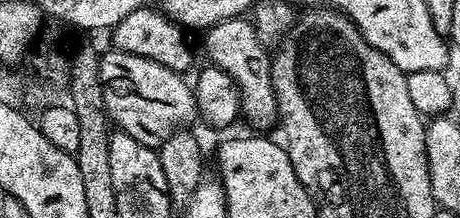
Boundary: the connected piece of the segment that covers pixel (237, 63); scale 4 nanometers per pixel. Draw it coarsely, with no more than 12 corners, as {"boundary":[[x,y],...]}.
{"boundary":[[246,17],[206,28],[206,55],[232,77],[255,132],[278,120],[271,52]]}

